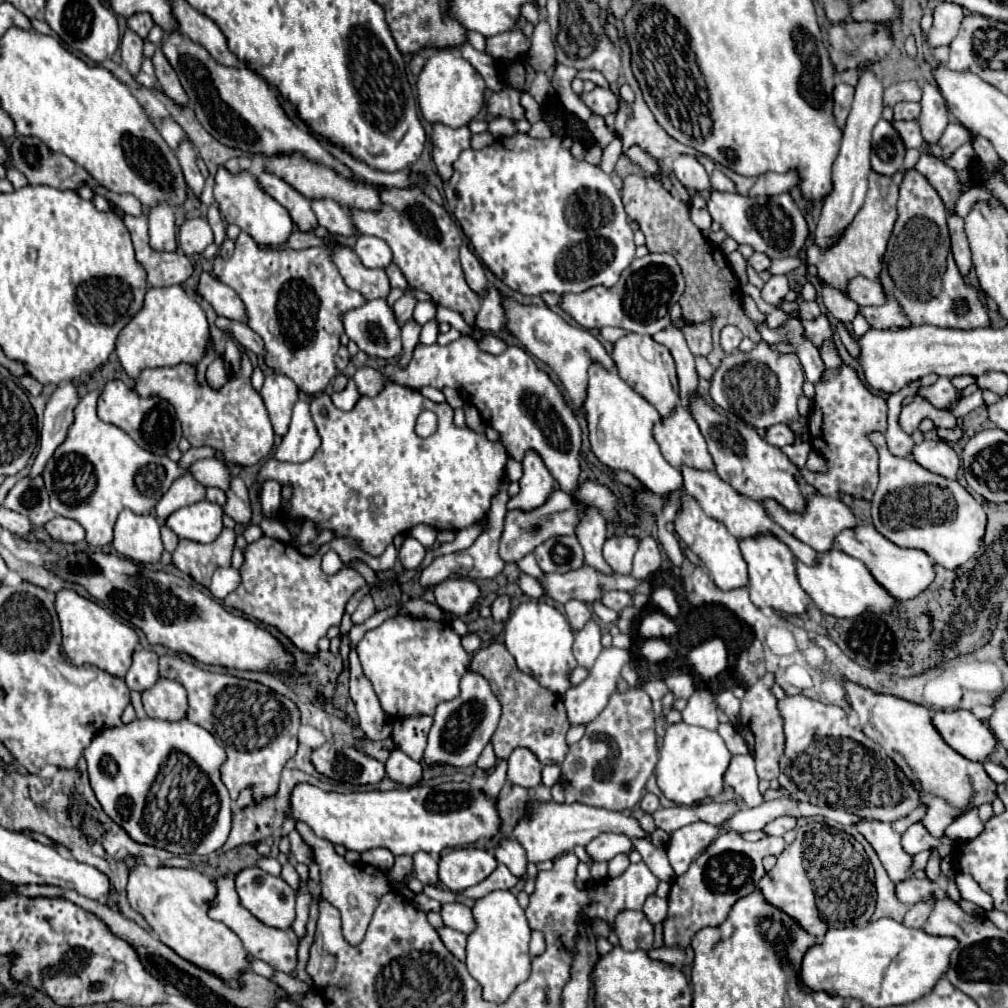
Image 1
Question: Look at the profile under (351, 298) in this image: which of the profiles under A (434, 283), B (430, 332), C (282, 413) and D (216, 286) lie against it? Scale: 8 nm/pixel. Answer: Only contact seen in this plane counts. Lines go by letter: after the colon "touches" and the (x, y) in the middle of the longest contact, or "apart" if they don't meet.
A: apart
B: apart
C: touches (288, 378)
D: touches (234, 292)

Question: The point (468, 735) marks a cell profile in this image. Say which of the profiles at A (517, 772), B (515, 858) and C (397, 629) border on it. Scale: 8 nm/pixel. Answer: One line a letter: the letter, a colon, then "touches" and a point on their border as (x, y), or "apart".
A: apart
B: apart
C: touches (451, 698)

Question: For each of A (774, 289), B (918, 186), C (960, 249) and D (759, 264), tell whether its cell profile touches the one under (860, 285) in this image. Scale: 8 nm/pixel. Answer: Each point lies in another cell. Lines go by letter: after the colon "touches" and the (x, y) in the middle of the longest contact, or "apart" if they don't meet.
A: apart
B: touches (879, 304)
C: apart
D: apart

